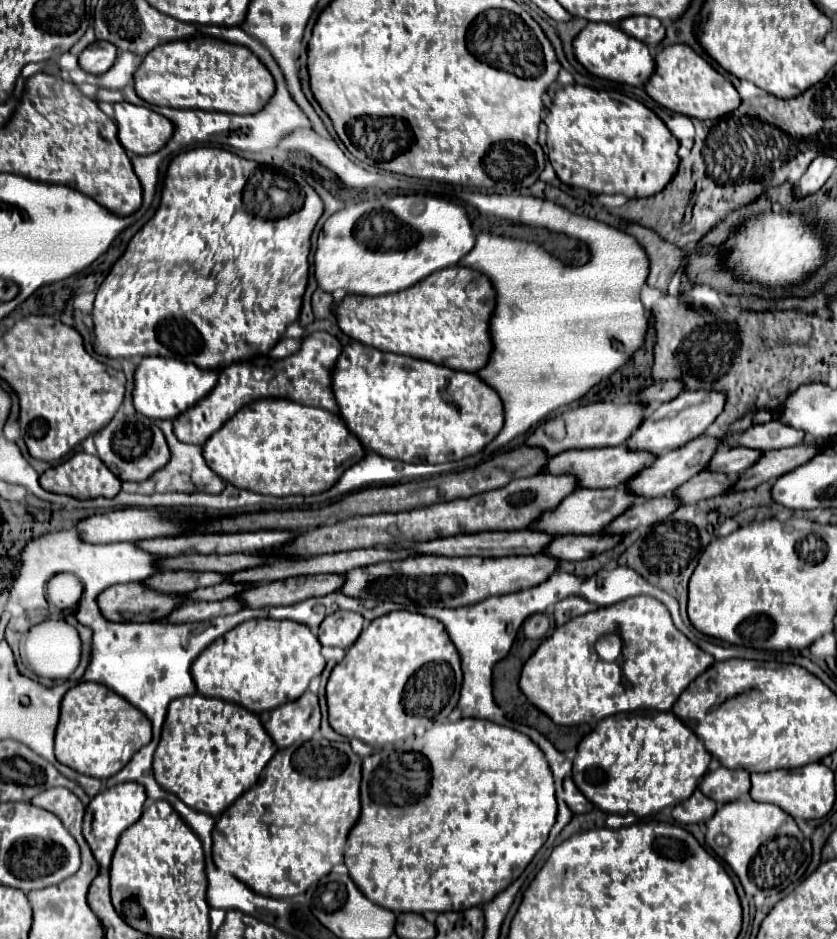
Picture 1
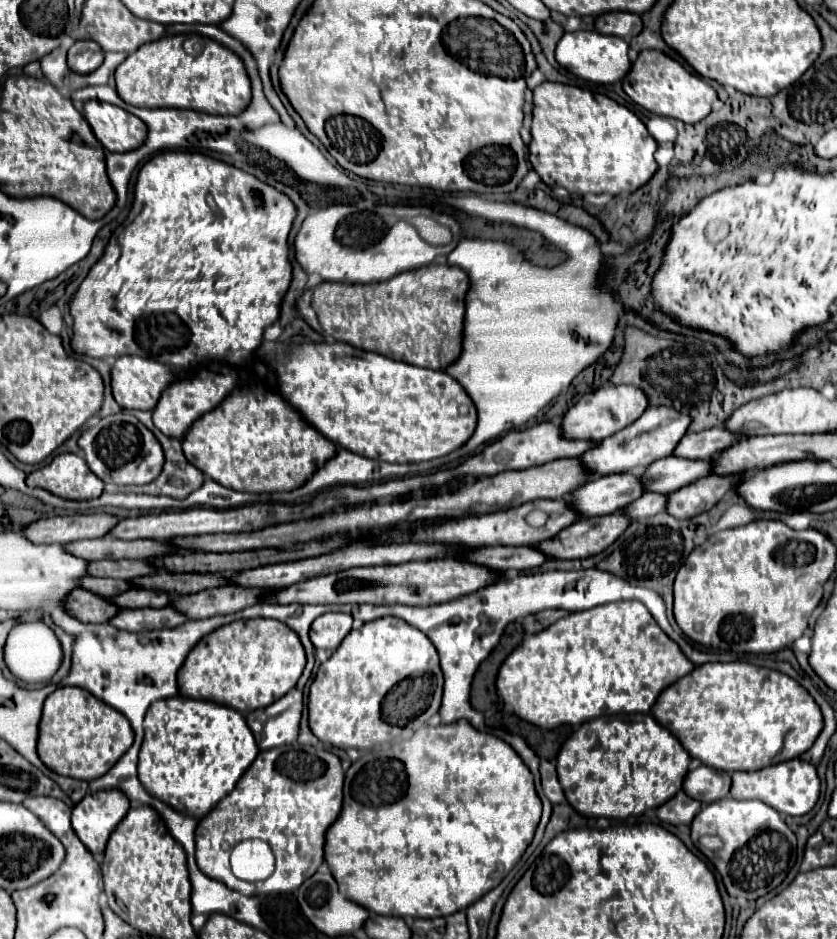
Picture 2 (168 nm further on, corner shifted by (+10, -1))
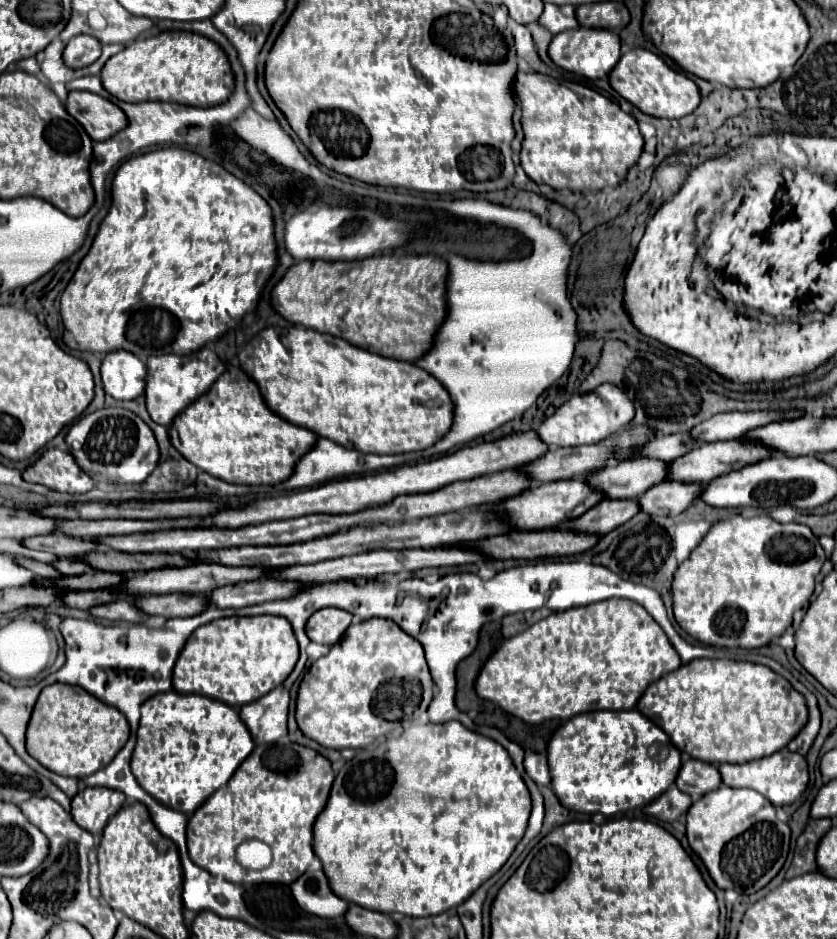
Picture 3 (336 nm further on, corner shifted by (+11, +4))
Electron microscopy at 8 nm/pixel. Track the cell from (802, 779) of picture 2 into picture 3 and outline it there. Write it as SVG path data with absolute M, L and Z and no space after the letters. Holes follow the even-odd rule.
M784 748L772 756L754 760L754 762L746 762L746 764L722 764L718 770L720 770L722 782L726 786L752 788L752 790L760 792L762 796L766 796L774 806L786 806L786 804L796 802L808 788L808 780L810 780L806 758L796 752L788 752L788 748Z

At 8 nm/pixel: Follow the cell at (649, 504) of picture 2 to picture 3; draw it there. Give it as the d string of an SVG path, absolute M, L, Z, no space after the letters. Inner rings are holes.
M636 498L622 500L602 500L592 510L588 510L580 520L572 522L572 528L582 532L598 532L608 534L612 528L628 522L632 516L640 512L640 504Z

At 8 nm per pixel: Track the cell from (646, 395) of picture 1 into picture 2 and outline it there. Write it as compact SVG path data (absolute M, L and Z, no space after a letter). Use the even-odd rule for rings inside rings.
M605 385L593 393L583 395L565 415L561 421L561 433L565 433L565 437L573 437L575 439L583 439L583 441L603 441L609 435L617 433L619 429L625 429L627 425L631 425L633 421L637 421L637 417L641 417L641 413L647 409L647 397L645 393L641 393L641 389L633 387L633 385Z

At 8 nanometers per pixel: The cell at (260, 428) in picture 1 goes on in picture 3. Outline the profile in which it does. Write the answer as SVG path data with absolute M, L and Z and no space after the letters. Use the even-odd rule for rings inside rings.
M230 368L174 420L170 440L188 462L210 476L230 484L254 486L288 480L298 460L316 446L318 436L272 412L258 384L244 370Z

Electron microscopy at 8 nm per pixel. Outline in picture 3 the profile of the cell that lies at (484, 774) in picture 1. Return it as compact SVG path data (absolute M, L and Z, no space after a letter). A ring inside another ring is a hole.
M426 715L426 718L423 716L421 719L418 717L412 720L404 732L390 732L386 736L378 736L372 744L355 750L358 750L358 754L352 760L348 760L336 774L328 804L314 824L314 852L322 860L330 888L336 896L352 904L358 904L362 908L384 912L384 914L400 912L400 910L388 910L388 908L404 908L400 914L406 914L406 916L436 916L468 900L476 892L476 888L480 888L488 878L492 878L506 864L506 860L522 840L528 826L530 810L532 810L532 798L510 754L496 740L468 730L458 720L450 720L446 724L434 724Z

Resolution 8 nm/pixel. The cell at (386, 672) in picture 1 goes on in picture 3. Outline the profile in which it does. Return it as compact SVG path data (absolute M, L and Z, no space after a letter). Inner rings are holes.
M388 618L348 626L342 640L306 672L296 700L300 730L334 750L364 748L378 736L404 732L432 702L432 676L420 642Z

